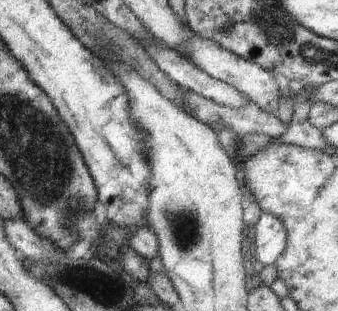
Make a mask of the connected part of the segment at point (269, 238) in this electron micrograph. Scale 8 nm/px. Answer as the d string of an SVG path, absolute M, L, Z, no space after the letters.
M261 212L251 232L249 248L253 252L253 260L261 262L263 266L275 264L287 246L287 232L283 222L269 212Z

